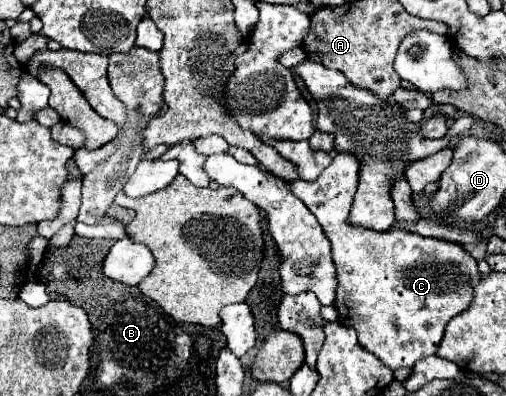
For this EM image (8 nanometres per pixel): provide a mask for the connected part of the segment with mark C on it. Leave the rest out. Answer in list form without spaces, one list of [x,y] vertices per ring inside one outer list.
[[[350,153],[334,155],[332,165],[326,167],[316,181],[308,183],[298,179],[290,185],[290,189],[314,213],[314,217],[324,229],[324,235],[332,245],[332,259],[338,279],[334,303],[334,307],[338,309],[338,321],[346,327],[354,327],[358,333],[358,343],[366,351],[374,353],[390,369],[412,367],[416,361],[438,351],[448,321],[458,313],[466,311],[466,307],[472,303],[474,285],[478,285],[482,273],[478,271],[476,259],[458,243],[422,237],[418,233],[410,233],[404,229],[372,231],[352,225],[348,221],[348,215],[358,185],[358,169],[360,163]]]

